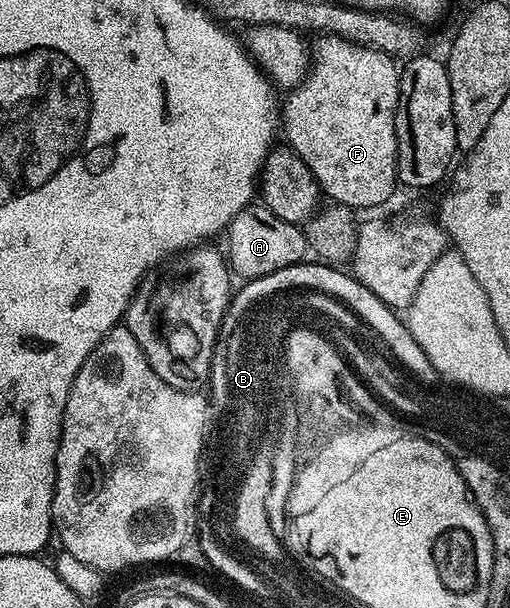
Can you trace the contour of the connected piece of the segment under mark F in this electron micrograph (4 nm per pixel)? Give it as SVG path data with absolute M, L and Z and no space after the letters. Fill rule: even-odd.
M332 35L322 36L313 47L313 66L303 82L290 92L281 107L285 122L281 135L319 182L319 190L328 200L352 209L379 207L397 188L397 129L395 118L399 108L400 64L392 56L372 47L350 43Z

